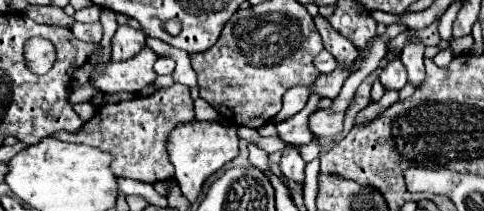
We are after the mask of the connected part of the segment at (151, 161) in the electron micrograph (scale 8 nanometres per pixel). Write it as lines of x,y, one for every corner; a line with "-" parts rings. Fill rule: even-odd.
175,83
169,89
159,89
149,97
135,97
131,101
121,101
115,105
113,103
101,105
95,117
87,121
77,133
59,131
51,137
69,143
87,143
113,153
115,161
111,165
111,171
117,177
127,177
143,183
157,183
173,179
175,175
173,165
169,163
167,157
165,139
169,137
171,129
177,123
187,123
193,119
195,113
193,113
193,99
189,97
189,87

